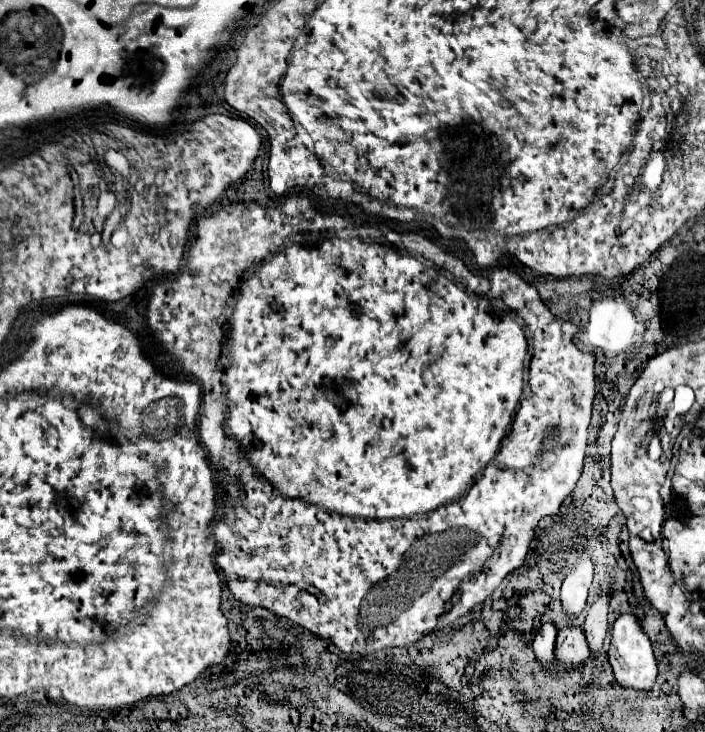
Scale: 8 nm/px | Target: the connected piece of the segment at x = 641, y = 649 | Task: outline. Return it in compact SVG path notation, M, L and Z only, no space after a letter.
M633 613L619 615L615 625L613 625L613 639L611 639L611 647L609 647L609 663L613 667L615 679L623 687L633 687L633 689L639 689L639 691L647 691L655 683L657 661L653 657L651 641L649 641L647 633L643 631L639 619Z

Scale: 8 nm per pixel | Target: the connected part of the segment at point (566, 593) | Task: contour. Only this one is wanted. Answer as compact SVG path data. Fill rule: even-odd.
M589 557L581 559L575 569L565 577L561 587L561 603L569 615L579 615L587 603L587 593L593 581L595 565Z

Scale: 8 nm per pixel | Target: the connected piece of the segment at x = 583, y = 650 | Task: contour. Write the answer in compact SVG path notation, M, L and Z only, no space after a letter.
M567 625L557 633L555 657L561 669L571 669L581 665L589 657L589 643L585 639L585 631L575 625Z

